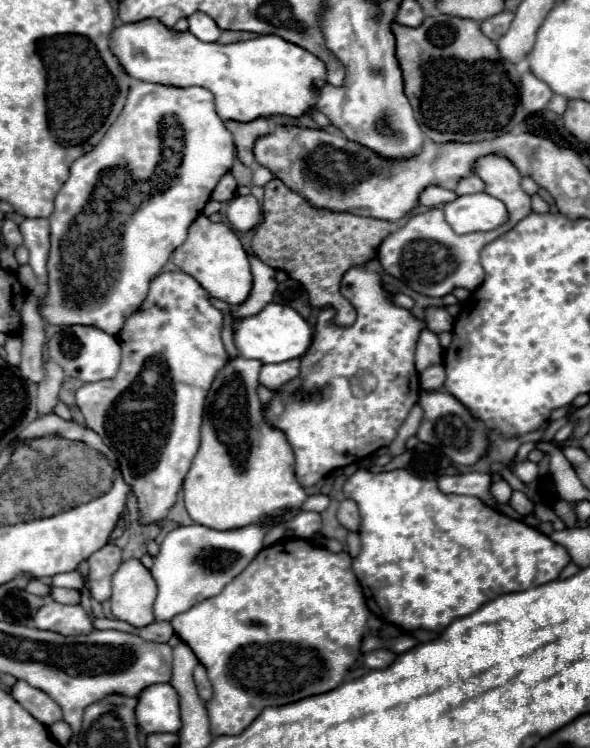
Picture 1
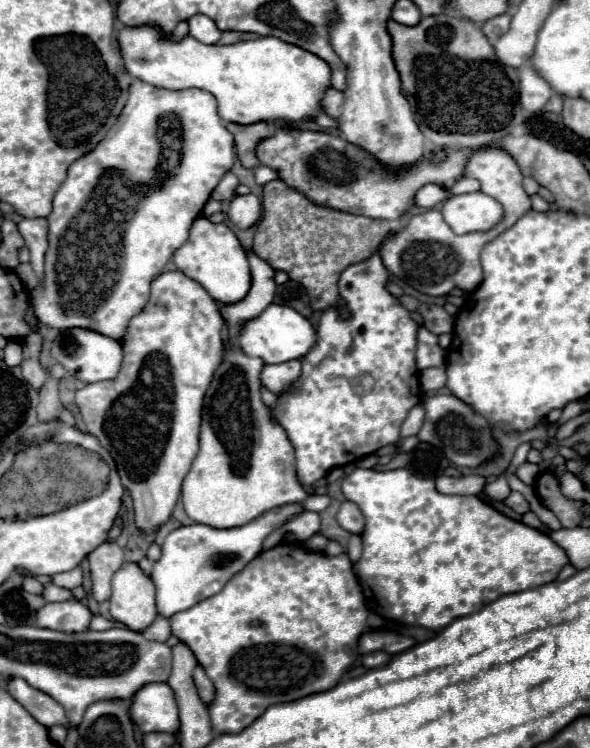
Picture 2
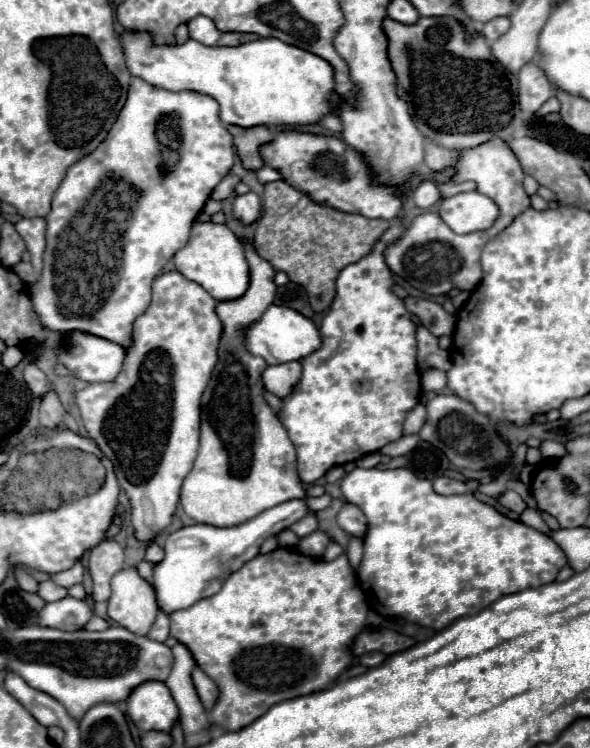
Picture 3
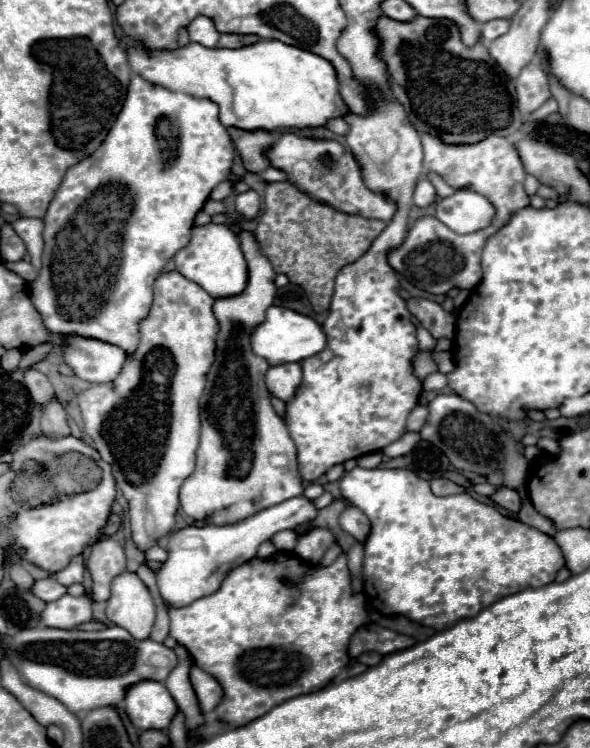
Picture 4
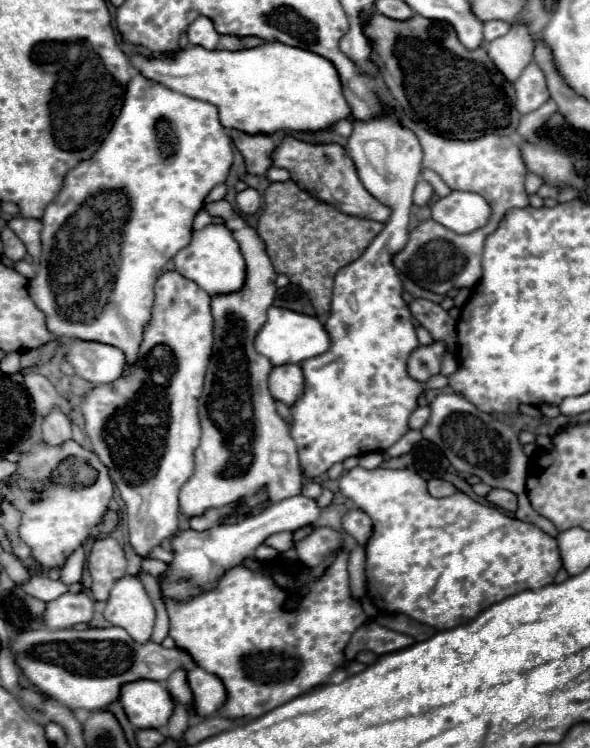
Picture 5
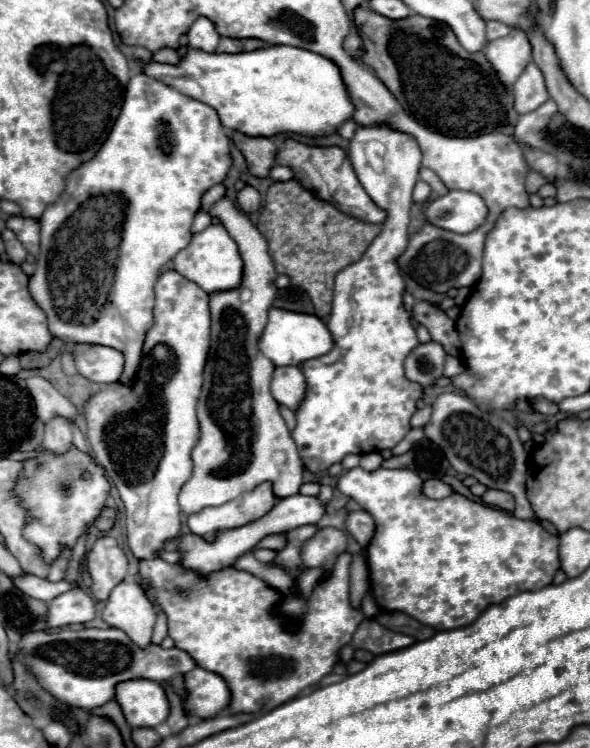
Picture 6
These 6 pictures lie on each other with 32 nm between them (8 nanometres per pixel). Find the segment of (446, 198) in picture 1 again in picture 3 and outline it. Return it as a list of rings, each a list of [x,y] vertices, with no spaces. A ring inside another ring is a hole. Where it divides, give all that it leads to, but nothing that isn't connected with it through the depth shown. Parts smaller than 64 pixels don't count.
[[[422,182],[416,190],[414,190],[414,196],[412,196],[414,204],[420,206],[420,208],[430,208],[434,206],[436,202],[442,200],[442,194],[438,190],[438,186],[434,182]]]

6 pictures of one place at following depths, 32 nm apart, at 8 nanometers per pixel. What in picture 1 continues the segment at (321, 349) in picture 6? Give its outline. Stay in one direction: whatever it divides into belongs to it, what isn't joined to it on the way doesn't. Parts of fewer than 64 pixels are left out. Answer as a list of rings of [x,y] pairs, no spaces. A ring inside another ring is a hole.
[[[270,302],[254,316],[236,318],[232,324],[232,338],[240,356],[260,360],[262,364],[274,364],[300,358],[312,344],[312,330],[296,310],[292,310],[290,306]]]

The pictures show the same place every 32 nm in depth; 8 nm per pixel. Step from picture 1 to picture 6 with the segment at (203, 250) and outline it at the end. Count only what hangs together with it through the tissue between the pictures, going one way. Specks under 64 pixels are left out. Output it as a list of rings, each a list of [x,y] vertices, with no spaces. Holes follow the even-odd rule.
[[[210,224],[206,230],[192,236],[192,242],[174,256],[174,270],[184,278],[196,282],[208,294],[234,290],[242,282],[242,258],[238,252],[238,244],[230,238],[228,230],[222,224]]]

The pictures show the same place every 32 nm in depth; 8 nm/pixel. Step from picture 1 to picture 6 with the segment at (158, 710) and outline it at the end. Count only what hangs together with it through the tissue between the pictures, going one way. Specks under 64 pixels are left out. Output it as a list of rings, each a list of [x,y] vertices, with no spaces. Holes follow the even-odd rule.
[[[128,680],[118,684],[116,700],[132,728],[156,728],[170,714],[166,690],[154,680]]]

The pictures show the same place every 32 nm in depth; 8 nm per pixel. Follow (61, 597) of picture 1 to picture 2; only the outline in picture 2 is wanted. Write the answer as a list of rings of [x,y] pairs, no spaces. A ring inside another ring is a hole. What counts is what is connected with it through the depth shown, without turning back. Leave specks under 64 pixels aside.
[[[46,584],[44,586],[44,600],[48,600],[48,602],[60,602],[60,600],[74,600],[74,594],[72,594],[72,590],[66,590],[66,588],[60,588],[60,586],[56,586],[56,584]]]

